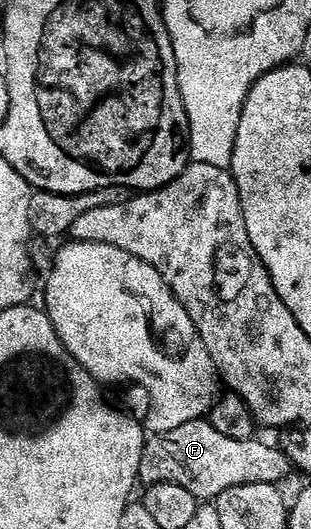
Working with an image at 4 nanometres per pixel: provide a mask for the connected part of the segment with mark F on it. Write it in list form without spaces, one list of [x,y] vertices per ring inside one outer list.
[[[209,420],[180,424],[172,432],[150,434],[140,460],[139,483],[143,487],[161,482],[180,484],[180,488],[188,488],[199,500],[217,500],[228,488],[244,484],[278,486],[292,473],[291,462],[277,445],[258,441],[257,437],[232,440],[232,436],[216,432]]]

